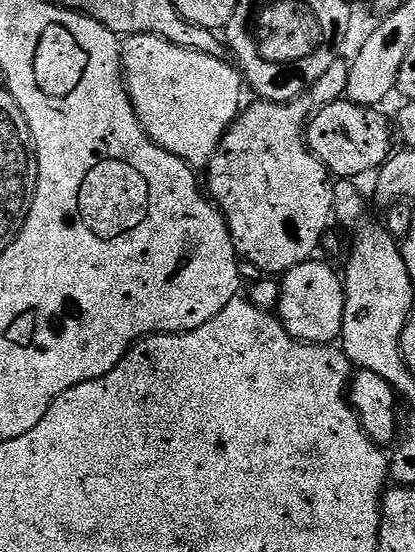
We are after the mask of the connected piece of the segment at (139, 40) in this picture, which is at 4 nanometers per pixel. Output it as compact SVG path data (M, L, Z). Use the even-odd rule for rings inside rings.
M130 36L122 44L124 79L138 122L159 148L182 158L194 170L207 169L220 139L242 111L242 73L226 61L182 50L157 36Z

